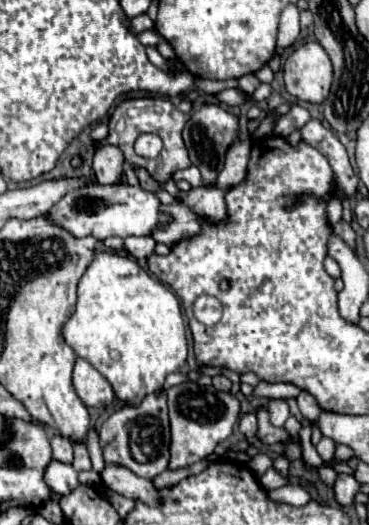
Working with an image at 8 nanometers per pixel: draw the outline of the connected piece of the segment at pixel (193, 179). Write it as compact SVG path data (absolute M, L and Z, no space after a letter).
M191 165L189 168L185 170L179 170L175 172L172 176L173 181L176 183L179 180L186 180L190 183L192 187L204 187L204 188L214 188L216 186L215 183L210 185L205 185L200 173L199 168L196 166Z

